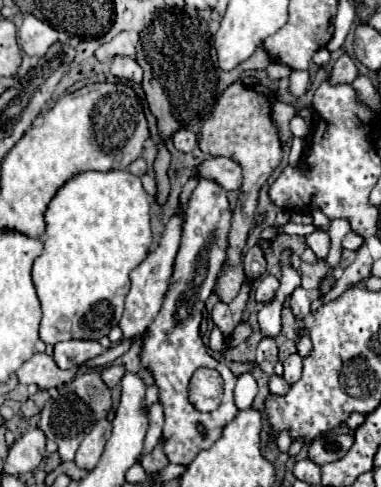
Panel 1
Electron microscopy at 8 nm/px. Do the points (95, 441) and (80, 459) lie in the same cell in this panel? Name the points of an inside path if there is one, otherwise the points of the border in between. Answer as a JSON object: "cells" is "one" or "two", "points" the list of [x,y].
{"cells":"one","points":[[93,455]]}

